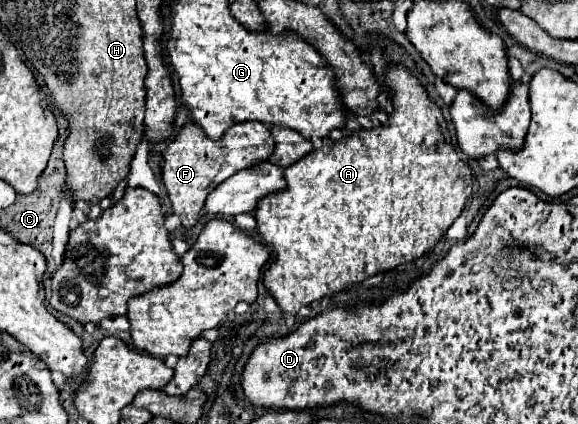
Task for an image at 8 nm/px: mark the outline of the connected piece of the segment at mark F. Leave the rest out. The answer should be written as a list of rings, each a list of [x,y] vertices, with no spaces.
[[[246,121],[232,125],[220,141],[214,141],[208,139],[208,135],[198,125],[190,123],[178,133],[176,139],[168,141],[168,149],[164,153],[162,179],[168,189],[172,209],[186,229],[192,229],[198,223],[208,193],[214,191],[222,181],[226,181],[242,169],[254,167],[270,159],[270,155],[274,153],[274,137],[270,129],[272,127],[266,123]]]

